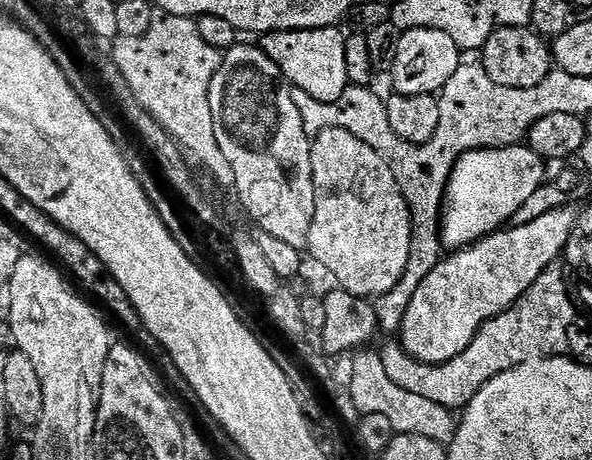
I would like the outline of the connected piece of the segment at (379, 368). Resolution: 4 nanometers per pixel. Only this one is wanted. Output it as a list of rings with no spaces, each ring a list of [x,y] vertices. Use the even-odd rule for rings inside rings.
[[[360,349],[352,355],[351,372],[349,374],[348,397],[361,414],[378,413],[388,418],[397,434],[414,434],[430,438],[445,444],[455,433],[455,414],[443,404],[435,404],[435,400],[427,400],[424,396],[415,396],[415,392],[407,392],[407,388],[399,388],[391,376],[387,376],[387,368],[383,368],[383,360],[375,349]]]

